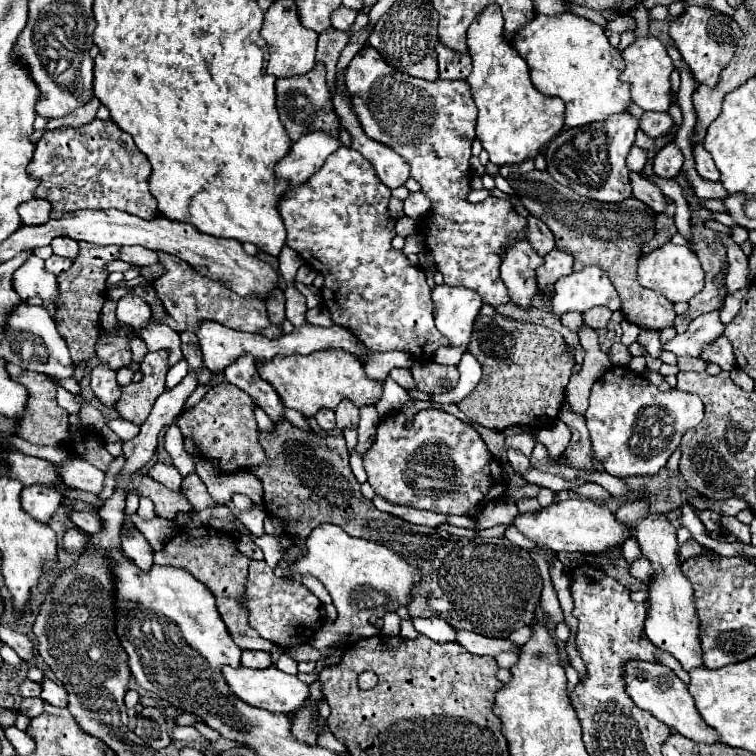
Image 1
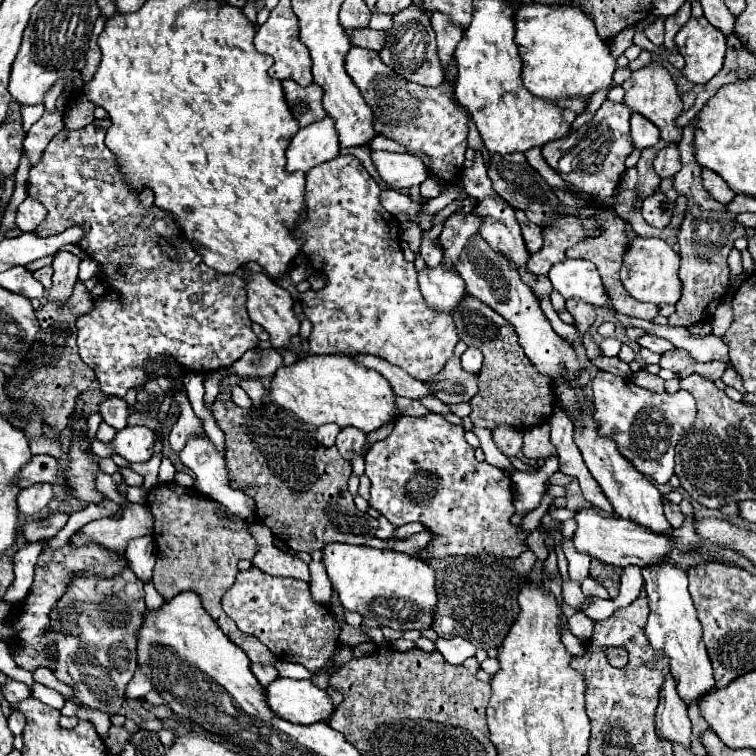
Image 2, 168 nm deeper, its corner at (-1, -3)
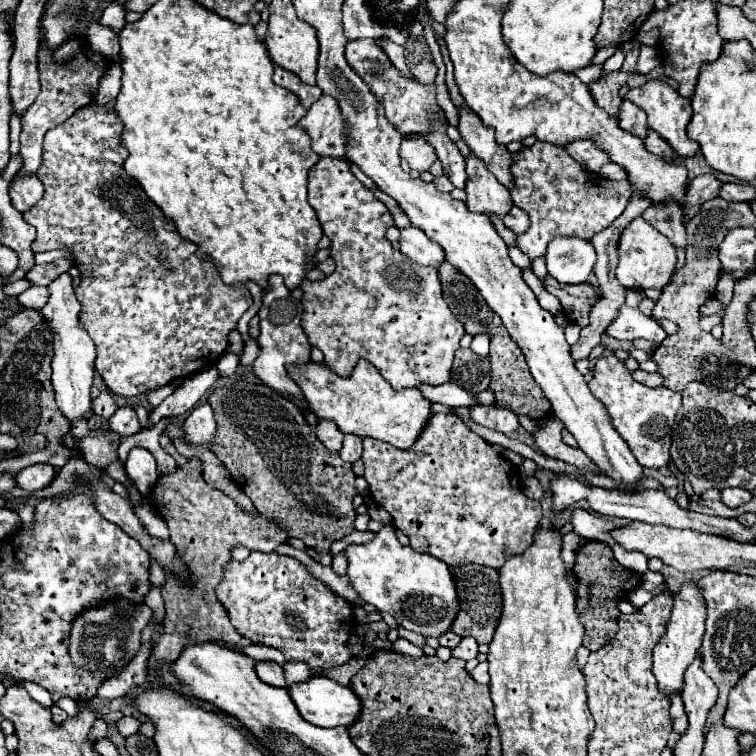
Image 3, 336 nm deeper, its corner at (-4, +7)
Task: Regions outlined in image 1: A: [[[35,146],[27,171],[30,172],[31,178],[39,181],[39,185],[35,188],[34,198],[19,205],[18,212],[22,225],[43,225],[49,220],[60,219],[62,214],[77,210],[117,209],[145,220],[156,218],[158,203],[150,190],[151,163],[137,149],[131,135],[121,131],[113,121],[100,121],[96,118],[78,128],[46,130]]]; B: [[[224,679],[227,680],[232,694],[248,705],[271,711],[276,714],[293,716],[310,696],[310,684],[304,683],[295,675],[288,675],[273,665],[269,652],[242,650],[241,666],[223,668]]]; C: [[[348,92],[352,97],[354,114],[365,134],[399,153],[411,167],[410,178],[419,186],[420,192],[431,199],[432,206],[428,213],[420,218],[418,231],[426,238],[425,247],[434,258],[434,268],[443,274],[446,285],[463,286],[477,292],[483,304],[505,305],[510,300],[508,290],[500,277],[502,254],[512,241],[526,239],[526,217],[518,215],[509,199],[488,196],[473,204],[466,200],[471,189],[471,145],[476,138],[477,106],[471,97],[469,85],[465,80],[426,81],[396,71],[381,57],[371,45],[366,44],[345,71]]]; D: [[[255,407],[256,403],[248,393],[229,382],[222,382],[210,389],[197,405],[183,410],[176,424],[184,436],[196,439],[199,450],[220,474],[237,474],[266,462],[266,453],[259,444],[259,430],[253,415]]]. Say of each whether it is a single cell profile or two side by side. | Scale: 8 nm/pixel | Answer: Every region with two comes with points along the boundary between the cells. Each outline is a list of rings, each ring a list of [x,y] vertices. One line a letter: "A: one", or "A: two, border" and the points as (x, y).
A: two, border (34, 198), (44, 198), (50, 204), (50, 219)
B: two, border (241, 666), (254, 669), (273, 666)
C: one
D: one

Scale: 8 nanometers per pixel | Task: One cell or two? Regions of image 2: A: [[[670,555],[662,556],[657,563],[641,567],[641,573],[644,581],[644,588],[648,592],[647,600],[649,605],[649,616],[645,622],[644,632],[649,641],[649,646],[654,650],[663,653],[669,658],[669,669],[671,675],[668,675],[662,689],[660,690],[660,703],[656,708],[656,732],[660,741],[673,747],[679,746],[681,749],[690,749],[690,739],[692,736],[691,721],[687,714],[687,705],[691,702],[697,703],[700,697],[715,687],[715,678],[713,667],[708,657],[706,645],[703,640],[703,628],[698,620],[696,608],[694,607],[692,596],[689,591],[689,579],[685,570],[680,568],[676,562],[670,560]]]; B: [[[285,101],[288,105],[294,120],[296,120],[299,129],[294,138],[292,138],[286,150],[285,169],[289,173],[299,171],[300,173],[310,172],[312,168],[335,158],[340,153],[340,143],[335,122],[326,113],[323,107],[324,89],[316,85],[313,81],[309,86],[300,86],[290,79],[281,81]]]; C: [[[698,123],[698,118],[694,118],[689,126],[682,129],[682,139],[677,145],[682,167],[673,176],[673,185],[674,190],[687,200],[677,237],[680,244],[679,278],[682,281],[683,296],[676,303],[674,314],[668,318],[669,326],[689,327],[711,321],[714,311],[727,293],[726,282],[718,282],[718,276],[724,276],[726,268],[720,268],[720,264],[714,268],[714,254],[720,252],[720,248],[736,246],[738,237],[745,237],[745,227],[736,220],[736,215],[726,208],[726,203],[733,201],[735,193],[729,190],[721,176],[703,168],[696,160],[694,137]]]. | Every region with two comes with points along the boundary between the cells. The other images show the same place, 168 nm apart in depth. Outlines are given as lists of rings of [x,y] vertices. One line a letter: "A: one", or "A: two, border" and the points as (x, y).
A: two, border (672, 675), (675, 680), (677, 693), (686, 705)
B: two, border (326, 114), (324, 117), (299, 129)
C: two, border (702, 166), (700, 177), (703, 187), (717, 201), (725, 205)

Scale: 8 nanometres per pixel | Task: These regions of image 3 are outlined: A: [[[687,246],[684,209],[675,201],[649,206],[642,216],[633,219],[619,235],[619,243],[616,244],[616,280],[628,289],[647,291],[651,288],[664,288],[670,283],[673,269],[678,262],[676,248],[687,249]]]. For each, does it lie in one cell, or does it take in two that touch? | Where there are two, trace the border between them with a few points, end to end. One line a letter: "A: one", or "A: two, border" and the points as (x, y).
A: two, border (641, 217), (662, 233), (676, 247)

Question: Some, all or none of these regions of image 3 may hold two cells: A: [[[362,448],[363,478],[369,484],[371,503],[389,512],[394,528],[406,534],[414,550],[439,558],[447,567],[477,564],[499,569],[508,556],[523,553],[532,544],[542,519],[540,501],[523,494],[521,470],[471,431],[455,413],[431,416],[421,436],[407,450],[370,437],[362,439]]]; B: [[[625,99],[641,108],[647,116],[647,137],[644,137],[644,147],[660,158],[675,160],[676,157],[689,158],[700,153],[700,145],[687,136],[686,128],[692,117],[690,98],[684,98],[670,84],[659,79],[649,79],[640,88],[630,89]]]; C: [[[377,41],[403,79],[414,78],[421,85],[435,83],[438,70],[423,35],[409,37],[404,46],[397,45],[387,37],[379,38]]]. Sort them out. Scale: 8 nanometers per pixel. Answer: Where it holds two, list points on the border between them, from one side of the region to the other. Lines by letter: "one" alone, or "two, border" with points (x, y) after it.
A: one
B: two, border (648, 129), (656, 131), (670, 145), (671, 150), (676, 156)
C: two, border (404, 46), (403, 56), (405, 63), (413, 77)

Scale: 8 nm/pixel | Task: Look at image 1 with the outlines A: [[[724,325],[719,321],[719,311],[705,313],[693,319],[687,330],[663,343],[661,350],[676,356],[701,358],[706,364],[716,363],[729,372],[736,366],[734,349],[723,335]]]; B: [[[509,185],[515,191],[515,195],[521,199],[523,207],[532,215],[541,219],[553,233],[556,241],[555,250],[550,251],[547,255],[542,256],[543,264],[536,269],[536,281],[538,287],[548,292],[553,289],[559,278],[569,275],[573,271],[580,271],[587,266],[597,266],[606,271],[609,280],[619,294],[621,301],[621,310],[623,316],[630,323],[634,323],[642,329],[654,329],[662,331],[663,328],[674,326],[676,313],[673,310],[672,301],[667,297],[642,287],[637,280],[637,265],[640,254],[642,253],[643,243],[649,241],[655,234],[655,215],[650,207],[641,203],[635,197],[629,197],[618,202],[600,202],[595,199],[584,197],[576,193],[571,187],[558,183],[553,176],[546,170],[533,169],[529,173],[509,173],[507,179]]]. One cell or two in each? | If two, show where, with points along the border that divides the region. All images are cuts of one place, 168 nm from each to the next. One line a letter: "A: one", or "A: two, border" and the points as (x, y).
A: two, border (722, 335), (709, 342), (701, 350), (700, 357)
B: two, border (556, 248), (561, 248), (570, 254), (574, 270)

